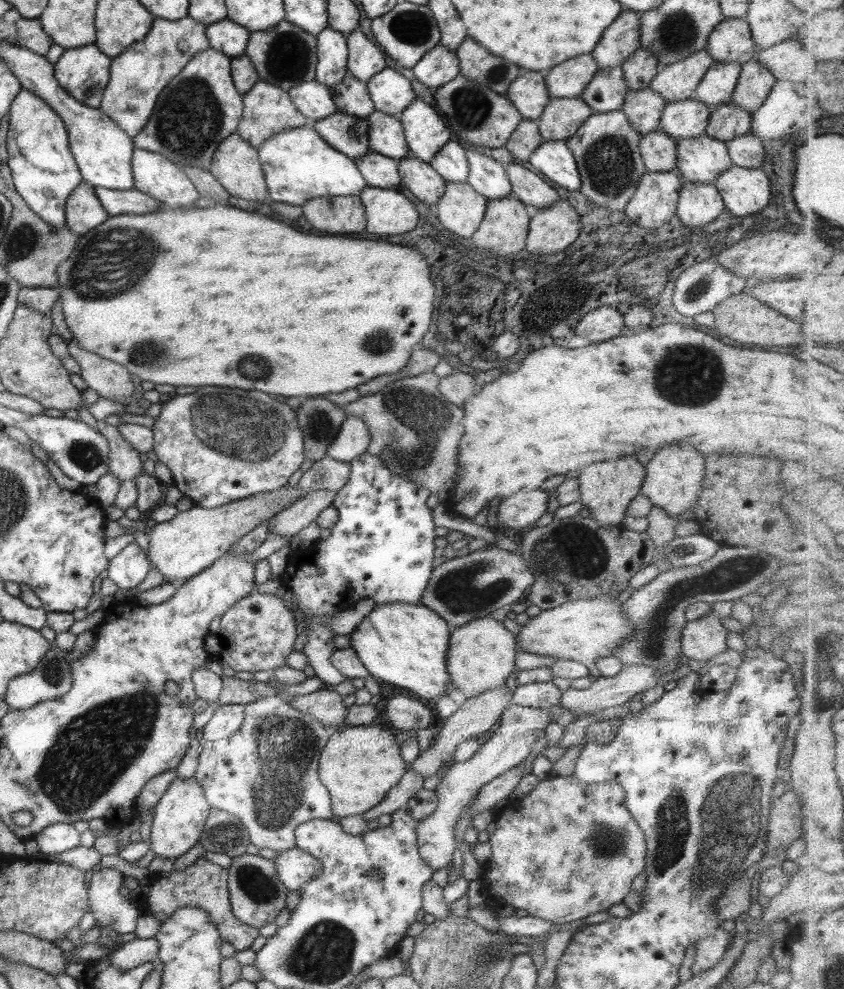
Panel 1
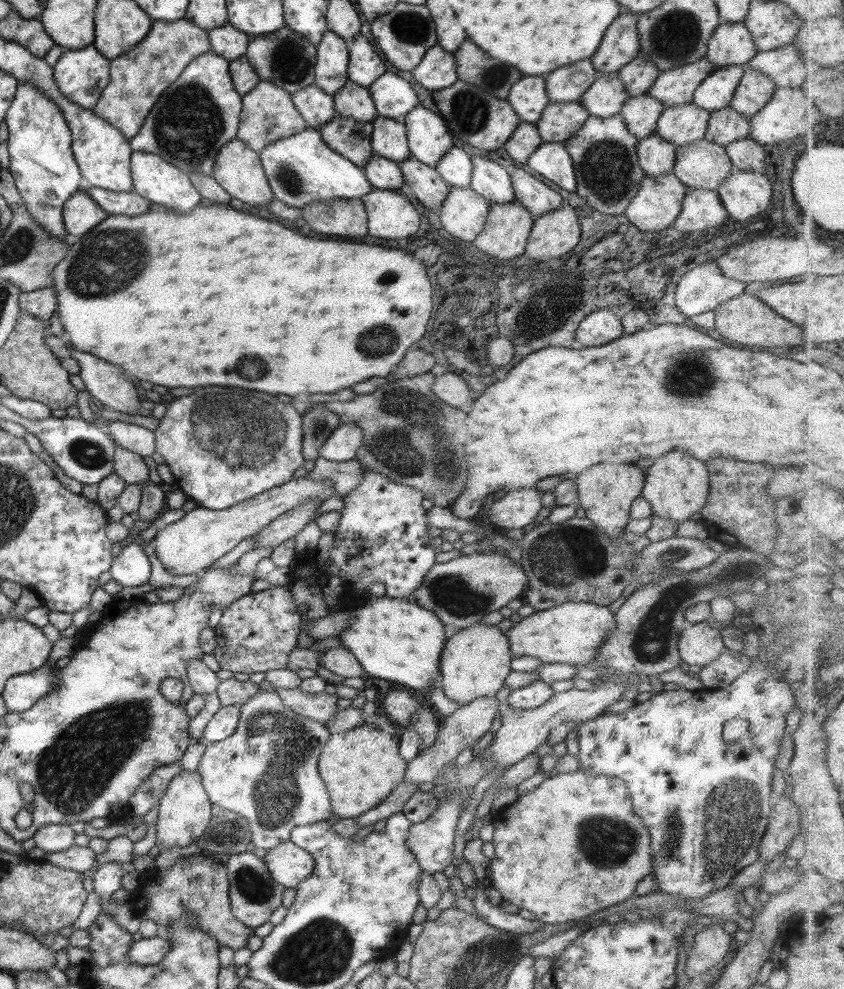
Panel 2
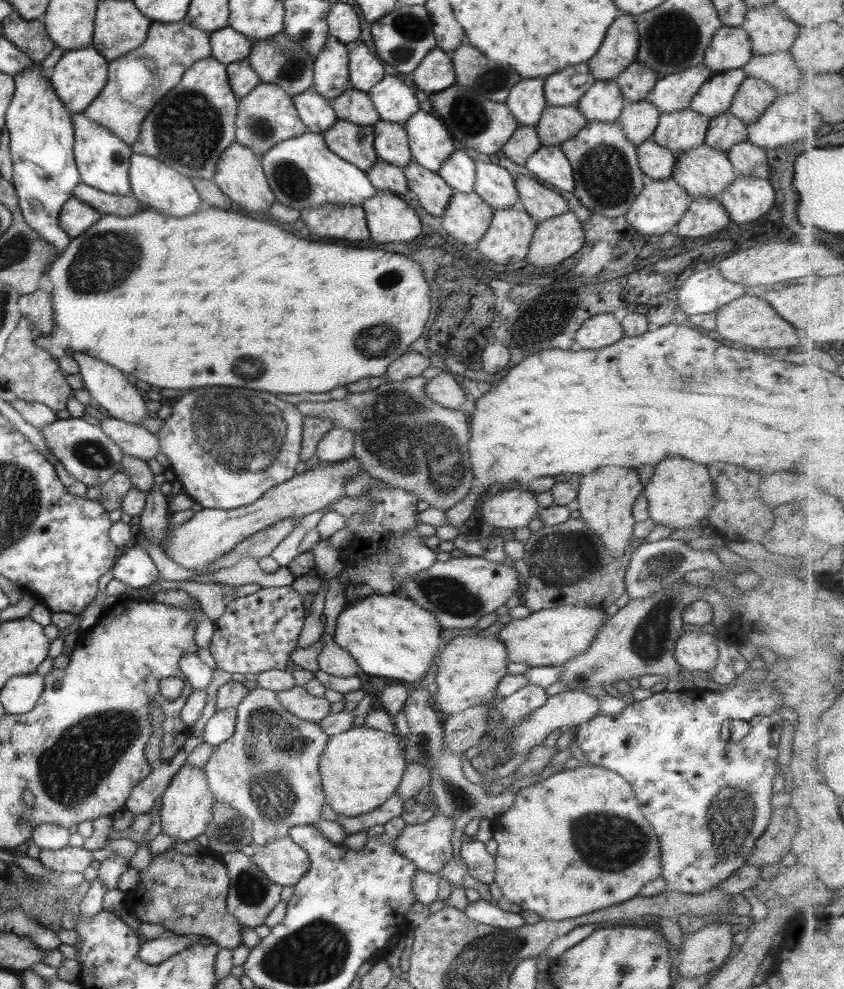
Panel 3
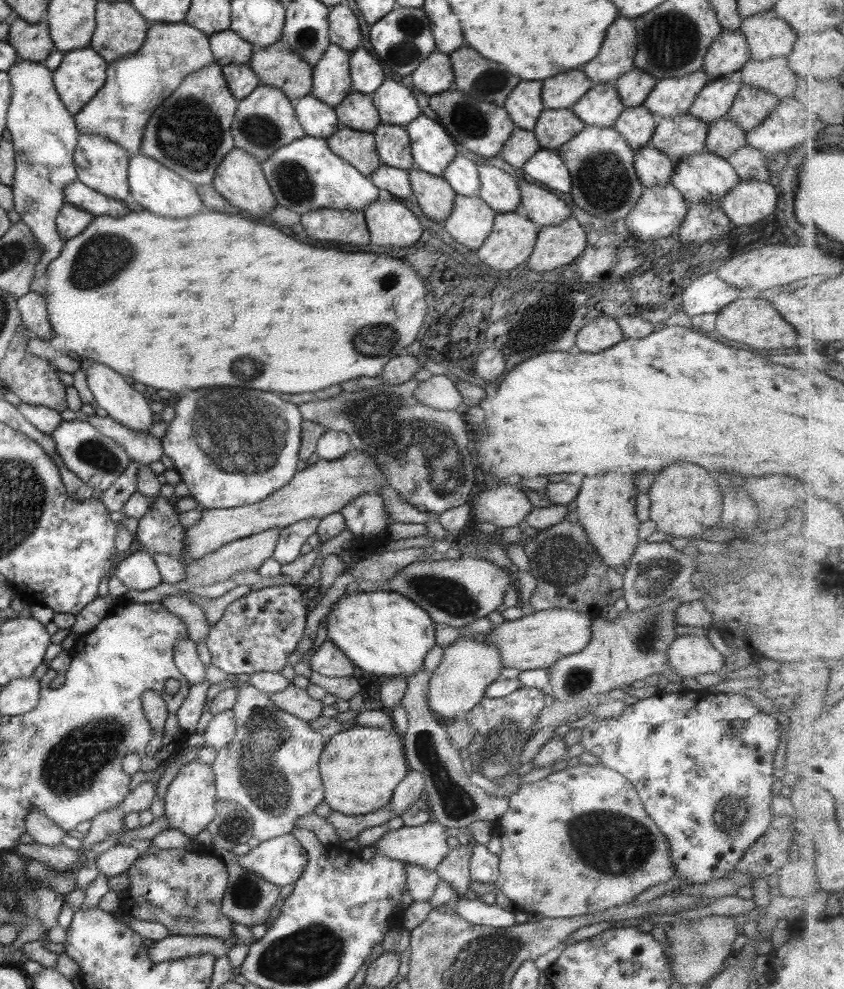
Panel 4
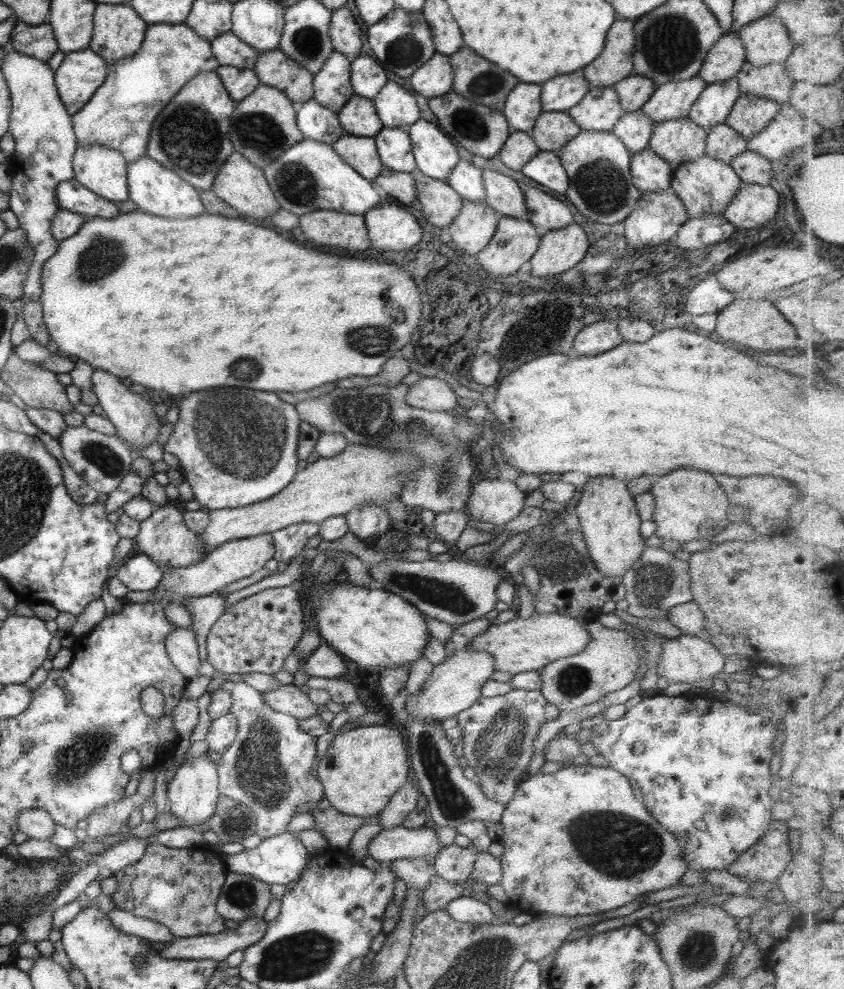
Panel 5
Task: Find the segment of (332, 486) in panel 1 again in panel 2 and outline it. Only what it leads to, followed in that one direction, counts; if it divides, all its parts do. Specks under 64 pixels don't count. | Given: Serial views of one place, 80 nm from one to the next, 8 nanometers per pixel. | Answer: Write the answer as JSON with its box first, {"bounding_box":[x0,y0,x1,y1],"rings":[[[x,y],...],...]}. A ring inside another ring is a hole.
{"bounding_box":[307,457,364,521],"rings":[[[318,457],[314,461],[313,469],[307,472],[309,480],[329,480],[333,486],[334,495],[323,501],[313,512],[310,521],[324,512],[341,511],[344,506],[341,497],[351,493],[363,479],[364,472],[355,460],[346,462],[329,462]]]}

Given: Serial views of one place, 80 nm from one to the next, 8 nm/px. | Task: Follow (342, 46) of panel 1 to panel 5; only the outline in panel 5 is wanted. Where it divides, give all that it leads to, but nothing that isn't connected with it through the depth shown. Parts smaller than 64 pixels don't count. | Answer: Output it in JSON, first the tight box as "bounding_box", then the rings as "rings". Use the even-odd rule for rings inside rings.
{"bounding_box":[312,50,353,112],"rings":[[[333,50],[319,72],[312,75],[312,99],[331,112],[339,112],[353,95],[349,79],[350,63]]]}

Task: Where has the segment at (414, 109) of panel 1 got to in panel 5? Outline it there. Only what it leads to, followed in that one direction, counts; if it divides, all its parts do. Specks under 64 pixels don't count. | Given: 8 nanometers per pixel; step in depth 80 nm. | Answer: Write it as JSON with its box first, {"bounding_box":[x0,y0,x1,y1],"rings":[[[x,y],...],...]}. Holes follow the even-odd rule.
{"bounding_box":[406,119,460,180],"rings":[[[424,119],[416,120],[406,129],[414,163],[421,174],[433,180],[443,180],[460,161],[455,143],[439,127]]]}

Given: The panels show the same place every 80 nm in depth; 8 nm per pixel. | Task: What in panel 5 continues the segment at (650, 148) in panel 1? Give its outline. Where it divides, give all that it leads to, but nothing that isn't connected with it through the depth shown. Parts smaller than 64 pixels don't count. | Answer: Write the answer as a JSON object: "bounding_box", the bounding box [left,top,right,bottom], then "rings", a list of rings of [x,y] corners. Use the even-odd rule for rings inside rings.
{"bounding_box":[629,148,673,194],"rings":[[[649,148],[630,155],[629,170],[632,183],[640,194],[670,189],[673,166]]]}

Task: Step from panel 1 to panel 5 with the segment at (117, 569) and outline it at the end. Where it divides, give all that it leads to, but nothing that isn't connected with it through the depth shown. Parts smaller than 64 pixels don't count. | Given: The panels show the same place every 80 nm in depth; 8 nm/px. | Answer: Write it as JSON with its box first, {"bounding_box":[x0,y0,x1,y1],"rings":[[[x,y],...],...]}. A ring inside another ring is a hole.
{"bounding_box":[114,553,162,592],"rings":[[[140,553],[127,559],[114,577],[128,590],[143,592],[143,590],[154,589],[162,577],[162,573],[149,557]]]}

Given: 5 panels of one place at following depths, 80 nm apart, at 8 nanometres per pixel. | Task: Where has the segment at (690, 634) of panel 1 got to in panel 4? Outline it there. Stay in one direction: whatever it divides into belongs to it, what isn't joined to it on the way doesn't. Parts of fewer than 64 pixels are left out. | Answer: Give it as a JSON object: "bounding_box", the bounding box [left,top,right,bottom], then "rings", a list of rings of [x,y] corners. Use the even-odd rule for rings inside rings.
{"bounding_box":[666,635,724,678],"rings":[[[676,635],[666,648],[666,663],[671,672],[681,678],[697,674],[717,673],[724,660],[706,636]]]}

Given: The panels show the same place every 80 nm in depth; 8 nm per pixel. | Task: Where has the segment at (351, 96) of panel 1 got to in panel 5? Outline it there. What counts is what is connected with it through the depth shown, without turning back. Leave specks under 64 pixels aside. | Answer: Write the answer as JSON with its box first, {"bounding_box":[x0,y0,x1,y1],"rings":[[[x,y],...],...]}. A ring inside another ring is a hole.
{"bounding_box":[336,93,383,138],"rings":[[[354,93],[336,115],[342,130],[353,136],[374,138],[383,127],[372,101]]]}

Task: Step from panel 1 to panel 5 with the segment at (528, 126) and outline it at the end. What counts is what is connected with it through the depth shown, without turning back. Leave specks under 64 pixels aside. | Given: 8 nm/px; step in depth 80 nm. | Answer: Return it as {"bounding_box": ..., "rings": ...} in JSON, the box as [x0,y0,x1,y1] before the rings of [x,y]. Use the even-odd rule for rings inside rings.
{"bounding_box":[498,130,538,170],"rings":[[[512,130],[498,154],[501,164],[511,170],[521,170],[538,151],[529,133]]]}

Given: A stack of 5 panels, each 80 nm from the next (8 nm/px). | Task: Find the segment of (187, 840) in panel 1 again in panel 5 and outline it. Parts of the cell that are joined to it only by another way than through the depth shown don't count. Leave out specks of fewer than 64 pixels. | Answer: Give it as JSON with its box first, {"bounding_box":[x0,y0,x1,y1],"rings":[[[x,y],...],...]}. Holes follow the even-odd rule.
{"bounding_box":[166,753,218,828],"rings":[[[205,753],[189,757],[176,768],[172,779],[166,785],[166,810],[181,820],[185,827],[197,828],[199,823],[207,822],[217,810],[218,795],[216,763]]]}

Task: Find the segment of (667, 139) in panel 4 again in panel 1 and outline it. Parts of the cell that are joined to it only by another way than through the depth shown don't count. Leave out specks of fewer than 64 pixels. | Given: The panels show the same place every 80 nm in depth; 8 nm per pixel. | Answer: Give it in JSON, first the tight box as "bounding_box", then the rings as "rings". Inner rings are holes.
{"bounding_box":[658,98,710,140],"rings":[[[696,98],[667,102],[658,130],[676,140],[696,138],[704,134],[709,115],[710,108]]]}

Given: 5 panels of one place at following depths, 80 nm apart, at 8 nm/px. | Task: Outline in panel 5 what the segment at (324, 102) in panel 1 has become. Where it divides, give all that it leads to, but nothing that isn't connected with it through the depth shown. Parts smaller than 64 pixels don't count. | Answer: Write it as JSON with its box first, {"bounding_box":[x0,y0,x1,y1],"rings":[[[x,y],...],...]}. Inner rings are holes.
{"bounding_box":[295,98,345,145],"rings":[[[312,98],[296,106],[295,116],[296,127],[304,139],[331,145],[345,133],[336,113],[323,108]]]}

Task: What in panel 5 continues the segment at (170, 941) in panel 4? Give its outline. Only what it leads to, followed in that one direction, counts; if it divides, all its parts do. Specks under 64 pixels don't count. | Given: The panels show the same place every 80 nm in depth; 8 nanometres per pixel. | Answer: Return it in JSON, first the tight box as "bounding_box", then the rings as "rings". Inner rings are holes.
{"bounding_box":[157,918,266,964],"rings":[[[251,918],[237,923],[235,930],[225,930],[221,934],[203,935],[190,938],[174,938],[164,950],[157,952],[161,958],[171,960],[210,959],[218,964],[229,954],[243,951],[256,944],[266,932],[263,918]]]}

